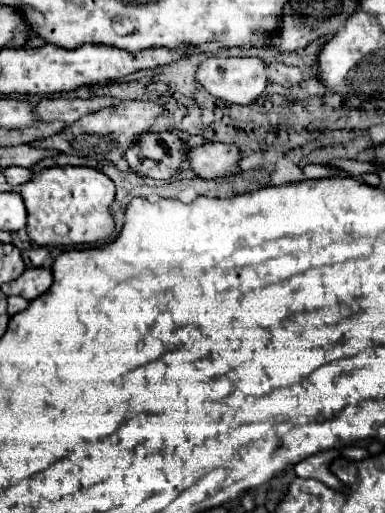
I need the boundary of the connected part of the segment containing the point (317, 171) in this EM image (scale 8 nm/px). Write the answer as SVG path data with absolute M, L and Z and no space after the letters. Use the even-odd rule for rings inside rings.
M311 164L303 168L303 172L308 179L320 179L332 177L339 173L338 169L332 169L327 165Z

